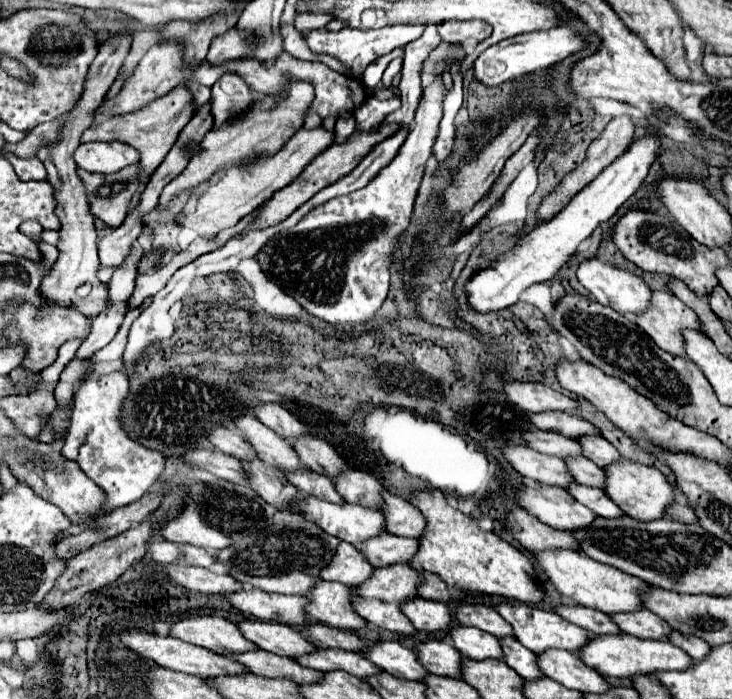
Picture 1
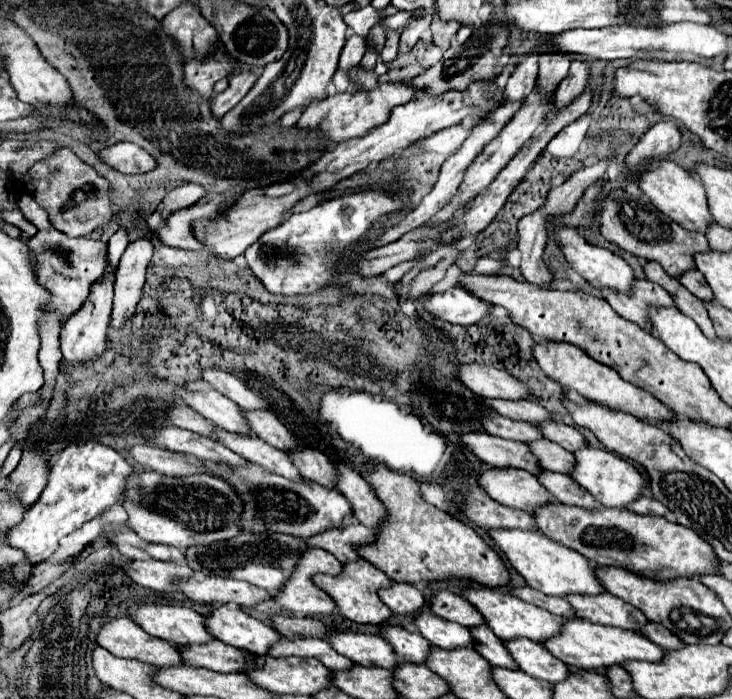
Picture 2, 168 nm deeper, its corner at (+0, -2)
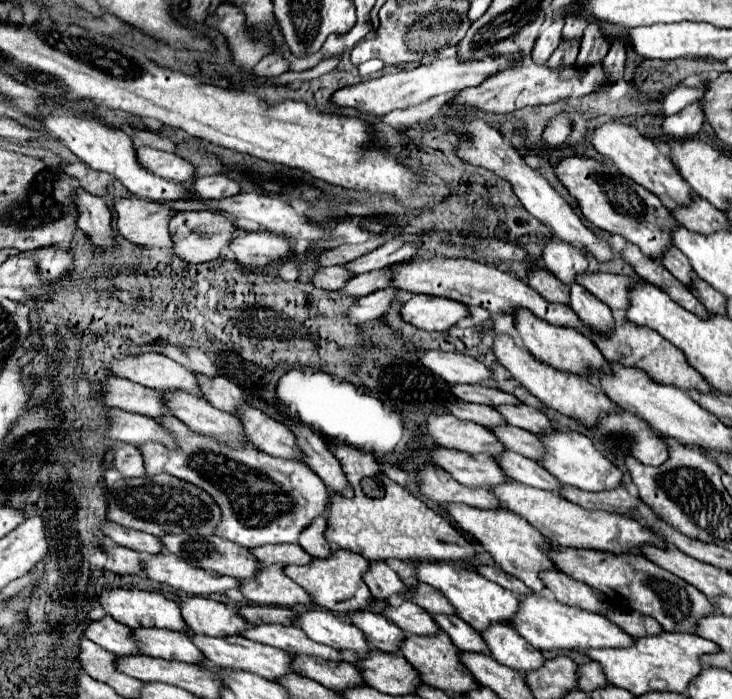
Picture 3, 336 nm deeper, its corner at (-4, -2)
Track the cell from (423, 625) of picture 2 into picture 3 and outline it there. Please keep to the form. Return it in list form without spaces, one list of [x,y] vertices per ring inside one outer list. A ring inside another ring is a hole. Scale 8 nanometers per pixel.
[[[405,600],[401,606],[389,606],[383,614],[393,624],[403,628],[403,632],[409,632],[409,634],[433,636],[433,634],[441,632],[435,618],[429,612],[425,612],[421,606],[413,604],[411,600]]]

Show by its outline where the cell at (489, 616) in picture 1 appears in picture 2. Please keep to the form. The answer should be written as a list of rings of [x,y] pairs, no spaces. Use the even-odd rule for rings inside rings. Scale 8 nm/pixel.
[[[439,590],[431,596],[431,612],[443,620],[457,622],[461,626],[481,626],[483,616],[463,598],[449,590]]]

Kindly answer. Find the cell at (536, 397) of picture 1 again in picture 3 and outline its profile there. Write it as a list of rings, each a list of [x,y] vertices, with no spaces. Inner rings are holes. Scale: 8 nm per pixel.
[[[425,350],[425,352],[419,352],[419,360],[451,386],[455,384],[487,386],[489,382],[493,382],[493,372],[487,366],[459,352]]]

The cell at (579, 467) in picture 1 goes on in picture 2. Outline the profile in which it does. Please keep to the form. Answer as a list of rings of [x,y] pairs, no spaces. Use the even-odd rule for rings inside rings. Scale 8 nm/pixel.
[[[539,438],[531,444],[527,444],[531,454],[537,456],[537,462],[541,468],[551,470],[551,472],[561,472],[561,474],[569,474],[573,464],[575,464],[575,456],[571,452],[567,452],[565,448],[561,448],[559,444]]]

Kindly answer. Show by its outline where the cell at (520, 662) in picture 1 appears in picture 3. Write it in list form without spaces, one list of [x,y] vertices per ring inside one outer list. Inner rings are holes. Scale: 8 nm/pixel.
[[[437,614],[435,620],[439,620],[439,626],[443,628],[443,632],[447,632],[451,636],[451,640],[457,644],[459,650],[463,652],[479,652],[479,654],[487,654],[487,642],[483,640],[481,632],[477,632],[473,626],[465,624],[459,616],[445,616],[445,614]]]

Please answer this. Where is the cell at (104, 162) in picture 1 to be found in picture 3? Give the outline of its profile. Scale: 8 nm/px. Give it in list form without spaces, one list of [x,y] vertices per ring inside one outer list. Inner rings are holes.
[[[141,146],[141,148],[137,148],[137,162],[145,170],[149,170],[161,178],[175,180],[175,182],[187,182],[187,180],[193,182],[193,174],[195,174],[193,166],[175,154]]]

